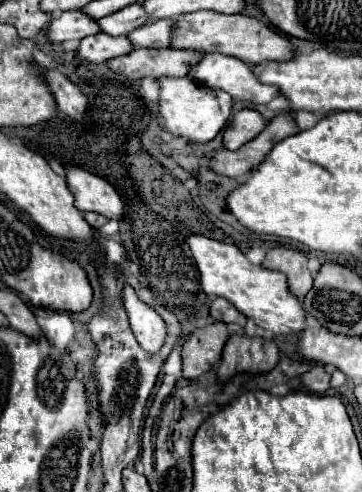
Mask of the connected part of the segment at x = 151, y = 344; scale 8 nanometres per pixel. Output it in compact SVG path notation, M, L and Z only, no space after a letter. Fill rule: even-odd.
M121 284L121 296L123 296L125 312L129 316L131 330L135 334L139 346L149 354L159 352L167 338L167 326L165 326L163 318L157 314L157 310L153 306L139 300L133 286Z

